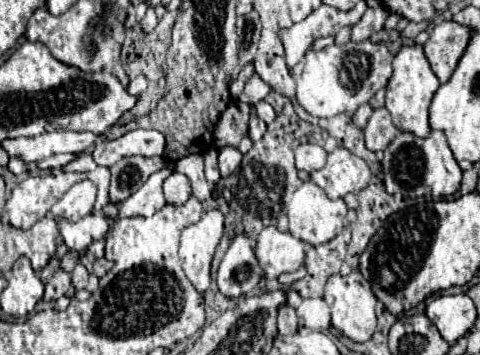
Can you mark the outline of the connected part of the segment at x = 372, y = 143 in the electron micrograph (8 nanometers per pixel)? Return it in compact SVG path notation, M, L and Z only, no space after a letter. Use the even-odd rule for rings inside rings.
M376 108L364 128L366 148L372 152L384 150L396 136L396 132L398 132L398 128L392 124L390 112L386 108Z

